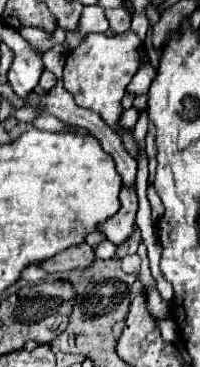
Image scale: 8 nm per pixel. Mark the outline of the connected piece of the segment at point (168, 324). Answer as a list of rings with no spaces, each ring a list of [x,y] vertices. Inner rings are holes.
[[[161,318],[161,320],[155,320],[159,330],[161,330],[161,336],[163,336],[163,342],[171,344],[173,340],[179,338],[179,330],[177,330],[177,324],[173,318]]]

